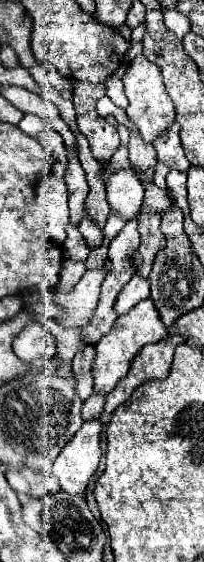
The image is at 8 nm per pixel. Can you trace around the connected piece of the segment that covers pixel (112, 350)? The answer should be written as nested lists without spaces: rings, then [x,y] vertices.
[[[143,300],[137,306],[133,306],[127,314],[119,316],[111,328],[111,332],[107,336],[103,336],[103,340],[99,340],[97,348],[97,358],[93,364],[93,378],[95,378],[95,386],[93,390],[97,392],[111,392],[117,382],[127,374],[129,364],[133,360],[133,356],[145,346],[145,344],[153,344],[159,342],[163,336],[167,336],[167,328],[161,322],[161,314],[155,308],[153,300]]]

